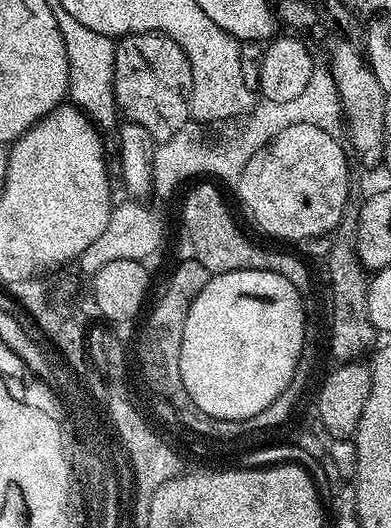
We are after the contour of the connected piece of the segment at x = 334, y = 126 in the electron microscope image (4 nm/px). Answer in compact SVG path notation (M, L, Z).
M330 70L314 72L316 75L310 73L310 82L306 89L302 89L302 93L298 93L298 97L294 97L294 101L270 101L261 98L256 108L239 124L240 132L229 139L220 139L215 143L214 140L192 131L193 129L185 129L179 131L173 139L159 144L153 155L153 192L157 196L168 195L179 183L184 183L195 175L235 181L239 179L253 153L262 150L270 140L278 137L282 129L290 129L290 125L314 125L326 133L339 136L345 130L345 119L335 78Z

